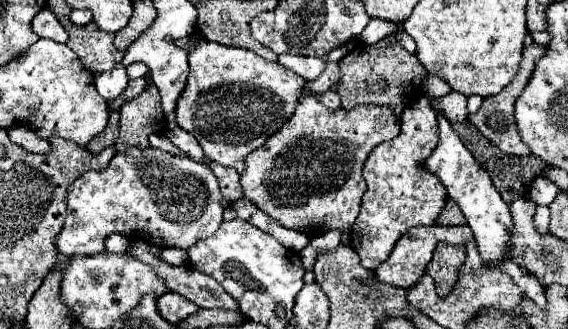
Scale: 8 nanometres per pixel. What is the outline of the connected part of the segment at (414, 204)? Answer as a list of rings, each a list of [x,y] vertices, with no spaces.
[[[425,96],[411,101],[401,116],[401,134],[371,150],[363,164],[363,178],[367,190],[361,200],[361,212],[351,228],[351,248],[359,254],[361,266],[374,271],[389,258],[395,242],[413,226],[431,226],[441,214],[447,192],[443,184],[427,170],[419,170],[419,162],[435,150],[439,140],[439,126],[430,99]]]

